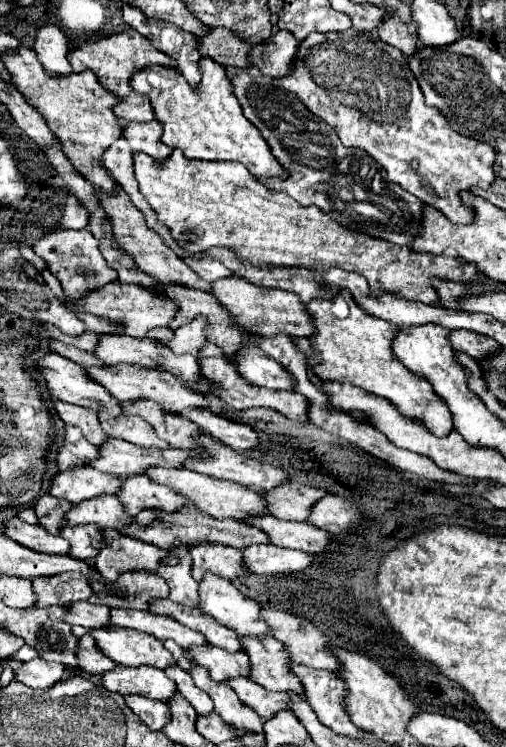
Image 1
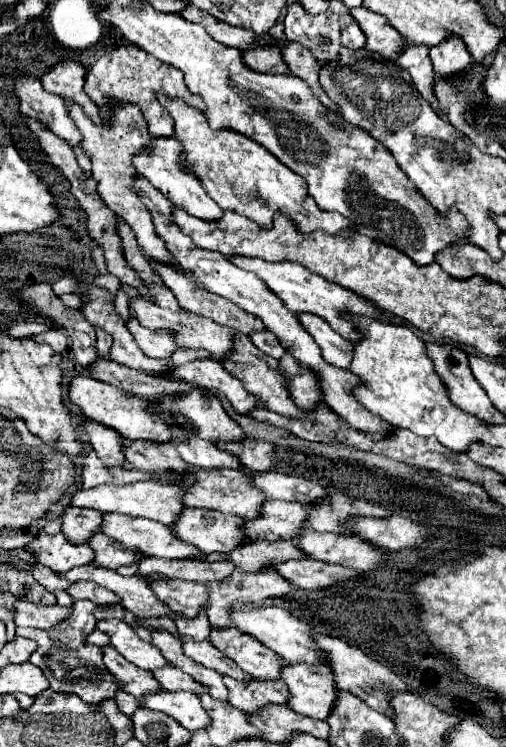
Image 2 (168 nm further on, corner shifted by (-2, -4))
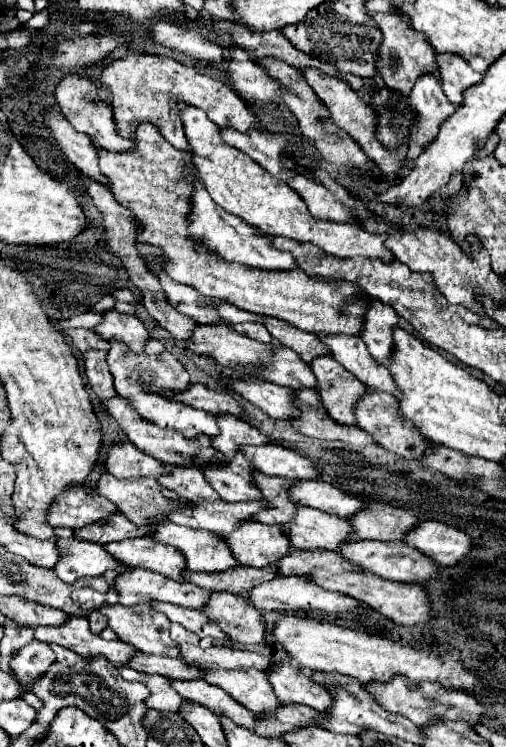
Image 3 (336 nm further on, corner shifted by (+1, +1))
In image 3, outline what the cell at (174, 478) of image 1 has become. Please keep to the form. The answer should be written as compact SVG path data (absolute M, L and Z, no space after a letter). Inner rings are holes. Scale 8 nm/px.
M299 506L297 518L283 528L289 530L289 538L299 550L339 552L343 542L355 540L355 532L347 520L321 514L321 510L309 506Z

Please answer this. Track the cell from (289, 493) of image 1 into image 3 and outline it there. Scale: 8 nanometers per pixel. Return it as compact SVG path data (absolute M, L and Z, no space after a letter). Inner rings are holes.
M369 502L369 510L361 510L353 522L353 530L363 540L405 542L405 536L419 524L417 516L403 508L393 508L379 502Z

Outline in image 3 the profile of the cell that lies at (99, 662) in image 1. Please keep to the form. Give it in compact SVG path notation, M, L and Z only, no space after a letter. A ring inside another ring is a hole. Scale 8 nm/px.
M125 666L125 670L119 670L119 672L121 672L121 676L125 680L143 682L149 688L151 696L145 702L149 708L159 710L159 712L179 712L179 708L183 704L183 698L175 692L175 688L171 686L171 682L167 678L151 676L151 674L141 674L141 672L135 672L129 666Z

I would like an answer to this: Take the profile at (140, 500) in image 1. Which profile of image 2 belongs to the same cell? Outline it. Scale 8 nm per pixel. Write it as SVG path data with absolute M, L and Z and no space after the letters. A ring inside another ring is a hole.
M186 507L170 529L178 539L194 545L202 553L228 553L246 541L240 525L244 525L244 521L236 515L224 515L216 509Z

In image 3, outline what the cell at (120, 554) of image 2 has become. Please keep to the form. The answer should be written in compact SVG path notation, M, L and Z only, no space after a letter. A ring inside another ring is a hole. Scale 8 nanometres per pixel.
M129 538L121 542L111 542L105 546L109 554L121 558L129 568L147 568L159 572L175 582L185 582L183 572L187 568L185 556L167 544L161 544L153 538Z

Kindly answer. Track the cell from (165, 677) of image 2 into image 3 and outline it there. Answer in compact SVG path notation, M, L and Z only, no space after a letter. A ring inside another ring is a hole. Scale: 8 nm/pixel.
M171 680L171 682L173 682L173 688L185 700L193 700L193 702L209 708L217 718L225 716L225 718L233 720L237 726L243 726L247 730L255 728L255 714L245 710L245 706L235 702L219 686L211 686L205 680L201 680L201 682L177 682L177 680Z

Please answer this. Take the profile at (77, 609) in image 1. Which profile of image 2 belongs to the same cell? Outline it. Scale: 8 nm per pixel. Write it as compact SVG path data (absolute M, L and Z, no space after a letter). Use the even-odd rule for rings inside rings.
M104 619L96 623L96 629L104 631L110 637L110 645L120 655L124 655L124 659L142 667L144 671L154 671L166 665L166 659L162 657L160 649L148 641L142 641L128 623L118 619Z

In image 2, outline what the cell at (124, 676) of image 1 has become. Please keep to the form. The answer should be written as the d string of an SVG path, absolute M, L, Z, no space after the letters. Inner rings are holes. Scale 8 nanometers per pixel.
M154 691L142 695L142 705L154 711L162 711L174 717L188 731L204 729L208 725L208 715L200 705L200 699L188 691Z

